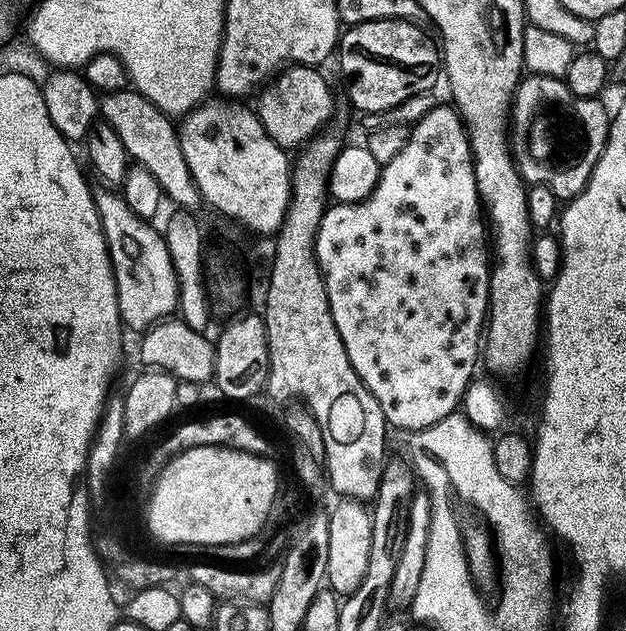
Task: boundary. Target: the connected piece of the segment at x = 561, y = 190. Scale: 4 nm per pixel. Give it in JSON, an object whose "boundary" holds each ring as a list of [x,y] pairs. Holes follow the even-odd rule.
{"boundary":[[[528,75],[521,80],[520,86],[516,89],[516,96],[512,102],[512,115],[510,118],[510,133],[511,133],[511,148],[514,150],[514,160],[519,168],[520,176],[524,178],[525,182],[529,186],[544,186],[553,193],[556,199],[561,202],[567,203],[572,200],[572,198],[577,197],[582,190],[588,185],[588,180],[590,179],[594,167],[598,163],[598,159],[602,155],[602,151],[606,147],[608,142],[608,126],[610,124],[610,109],[603,105],[603,100],[594,97],[579,97],[574,95],[574,91],[570,91],[570,87],[566,82],[559,77],[538,77],[535,75]],[[525,133],[528,136],[528,142],[525,143],[520,136]]]}

